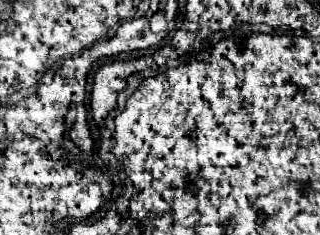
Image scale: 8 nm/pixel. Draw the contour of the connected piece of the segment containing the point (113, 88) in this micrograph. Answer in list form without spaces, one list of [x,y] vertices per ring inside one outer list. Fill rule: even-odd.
[[[138,58],[127,62],[114,61],[97,71],[89,104],[94,122],[105,123],[107,117],[113,117],[113,111],[117,109],[117,93],[126,88],[129,75],[141,71],[140,63]]]

